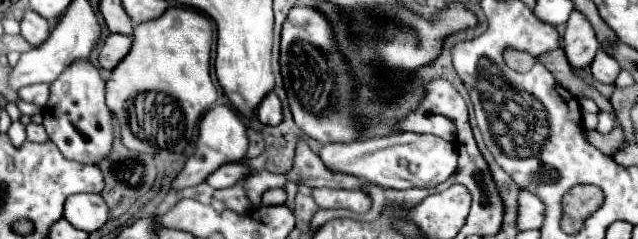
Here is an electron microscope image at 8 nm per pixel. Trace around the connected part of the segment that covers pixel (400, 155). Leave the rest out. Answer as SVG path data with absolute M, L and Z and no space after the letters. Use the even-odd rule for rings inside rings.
M392 134L386 138L358 140L350 144L324 144L318 156L326 168L334 172L352 174L366 182L388 188L430 188L444 182L458 162L454 144L432 134Z

